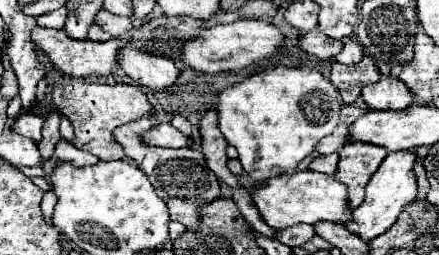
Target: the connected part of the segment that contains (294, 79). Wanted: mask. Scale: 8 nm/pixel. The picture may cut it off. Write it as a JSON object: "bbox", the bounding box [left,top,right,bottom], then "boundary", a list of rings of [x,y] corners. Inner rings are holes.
{"bbox":[216,66,340,182],"boundary":[[[274,66],[266,68],[242,82],[228,86],[220,92],[216,112],[218,112],[218,128],[224,134],[226,142],[238,150],[238,160],[242,168],[258,182],[280,174],[298,172],[296,166],[300,160],[314,152],[316,142],[322,136],[328,136],[336,130],[338,124],[338,110],[340,110],[340,92],[336,92],[334,84],[328,82],[318,70],[314,68],[288,68],[288,66]]]}

